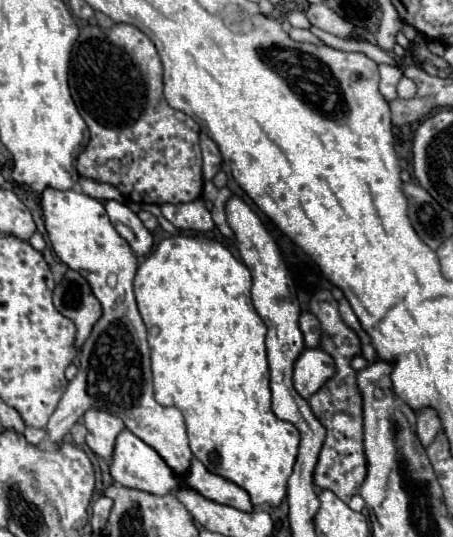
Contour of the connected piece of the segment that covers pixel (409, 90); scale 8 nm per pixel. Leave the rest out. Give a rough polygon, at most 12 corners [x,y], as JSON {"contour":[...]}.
{"contour":[[409,78],[397,84],[399,98],[415,96],[415,84]]}

